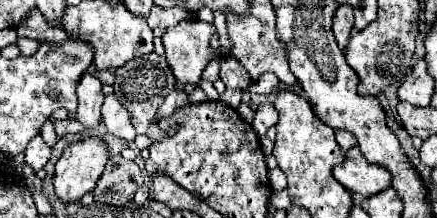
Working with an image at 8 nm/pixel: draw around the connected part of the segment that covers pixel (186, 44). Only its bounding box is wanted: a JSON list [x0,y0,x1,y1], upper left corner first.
[163,20,215,84]

